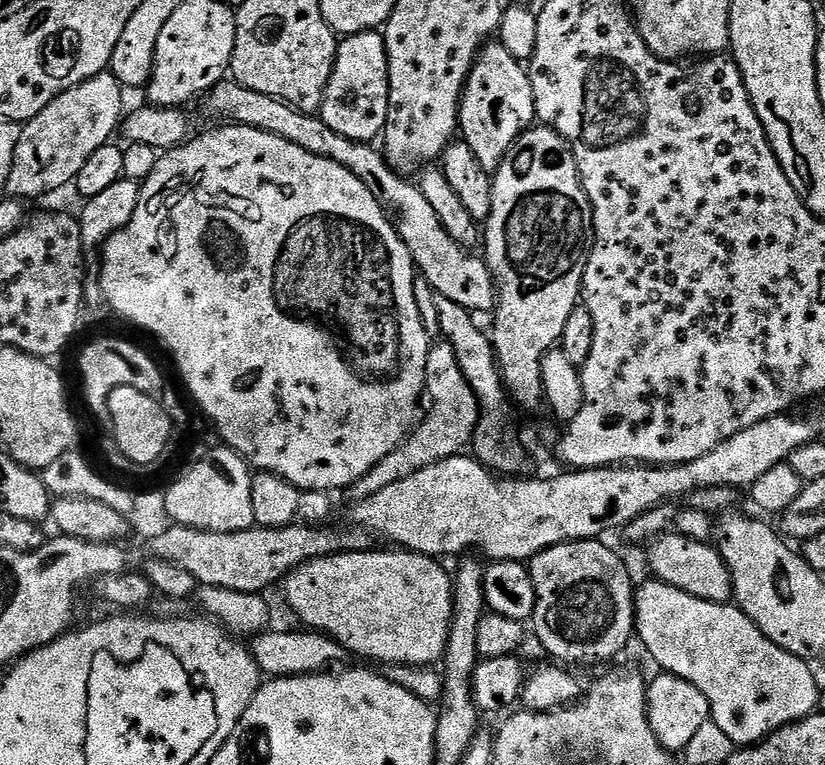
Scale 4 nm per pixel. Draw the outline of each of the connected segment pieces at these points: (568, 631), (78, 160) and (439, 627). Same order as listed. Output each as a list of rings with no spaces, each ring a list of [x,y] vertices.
[[[599,539],[577,540],[570,544],[555,544],[533,556],[530,571],[536,591],[536,611],[531,623],[536,624],[536,636],[549,652],[549,657],[572,664],[600,664],[612,660],[631,640],[636,626],[636,594],[632,576],[616,552],[611,552]]]
[[[111,71],[99,72],[94,78],[58,94],[46,110],[23,125],[20,141],[14,150],[14,166],[10,170],[7,195],[29,202],[35,196],[56,192],[75,181],[78,170],[86,166],[90,154],[109,143],[117,135],[125,115],[125,89]]]
[[[392,550],[396,552],[339,552],[336,556],[327,556],[321,560],[312,560],[302,567],[296,568],[285,576],[282,581],[284,588],[284,600],[292,607],[292,612],[301,620],[303,627],[308,630],[315,630],[321,634],[327,633],[337,644],[342,645],[349,653],[356,656],[365,656],[366,659],[381,660],[381,665],[409,664],[415,668],[427,668],[436,666],[444,659],[444,651],[448,645],[448,631],[452,625],[452,576],[443,568],[439,559],[424,556],[420,552],[409,552],[407,550]]]

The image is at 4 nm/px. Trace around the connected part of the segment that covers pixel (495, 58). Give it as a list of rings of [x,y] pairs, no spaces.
[[[499,42],[485,44],[464,83],[464,94],[460,98],[458,132],[463,143],[474,150],[478,162],[482,162],[482,170],[495,174],[516,139],[536,123],[536,99],[527,67]]]

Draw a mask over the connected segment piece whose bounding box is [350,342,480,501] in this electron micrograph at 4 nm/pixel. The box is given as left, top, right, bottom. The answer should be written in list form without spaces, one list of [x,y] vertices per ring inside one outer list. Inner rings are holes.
[[[447,342],[439,343],[433,343],[428,350],[422,419],[404,443],[386,454],[386,458],[382,458],[382,462],[378,462],[374,470],[352,484],[350,495],[353,501],[370,498],[378,494],[378,490],[386,490],[386,486],[394,486],[394,482],[402,482],[402,478],[410,478],[410,474],[418,474],[418,470],[426,466],[434,466],[446,458],[461,455],[471,445],[472,436],[480,421],[480,404],[458,366],[458,358],[452,347]]]

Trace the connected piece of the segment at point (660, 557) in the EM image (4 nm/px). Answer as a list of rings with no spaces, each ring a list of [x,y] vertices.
[[[665,534],[647,549],[651,575],[678,590],[686,590],[694,598],[702,598],[712,606],[724,606],[733,599],[732,575],[720,552],[711,543],[703,544],[684,536]]]

